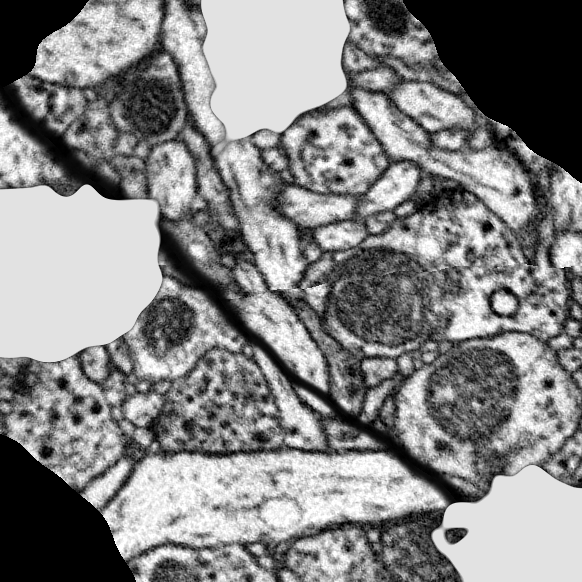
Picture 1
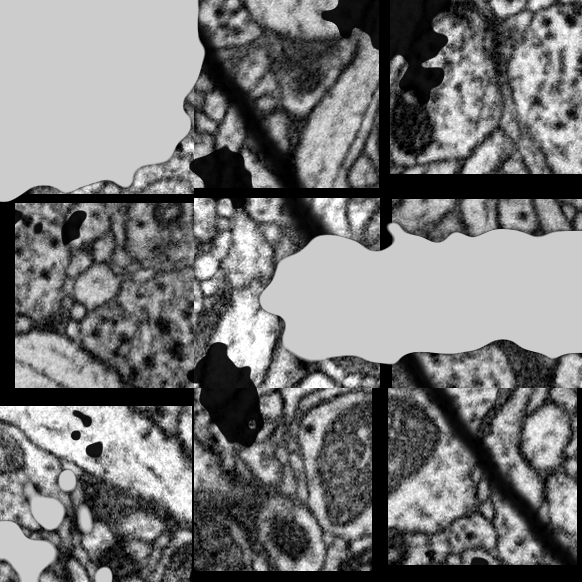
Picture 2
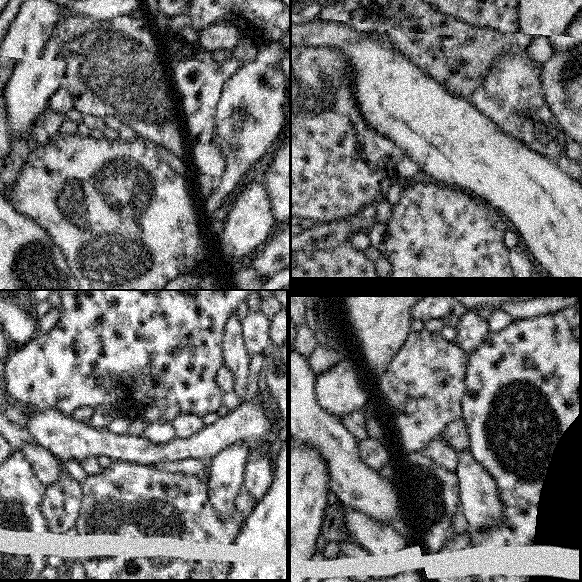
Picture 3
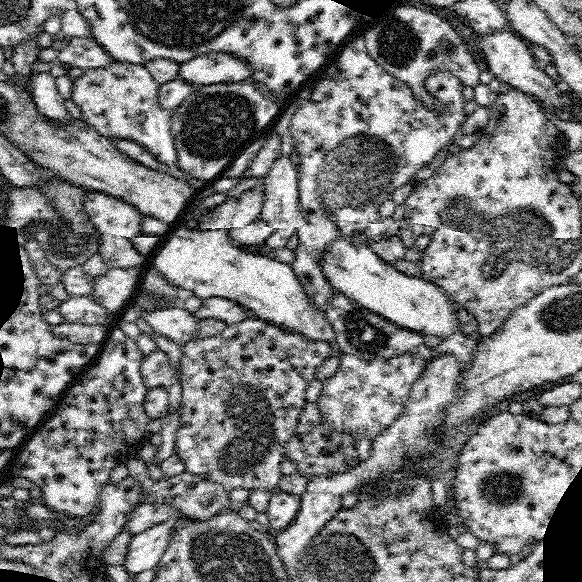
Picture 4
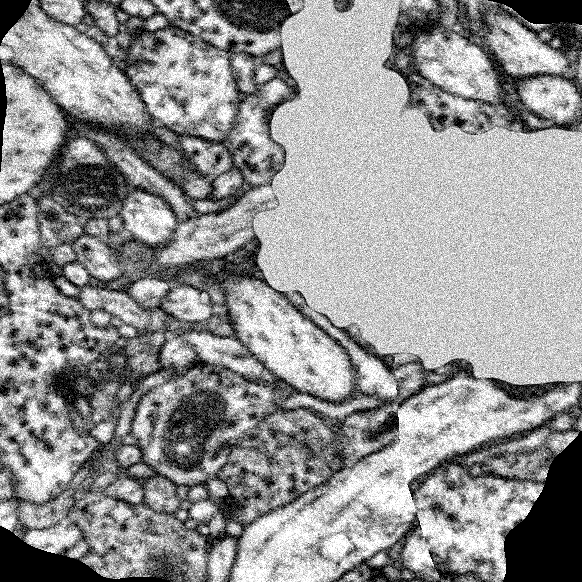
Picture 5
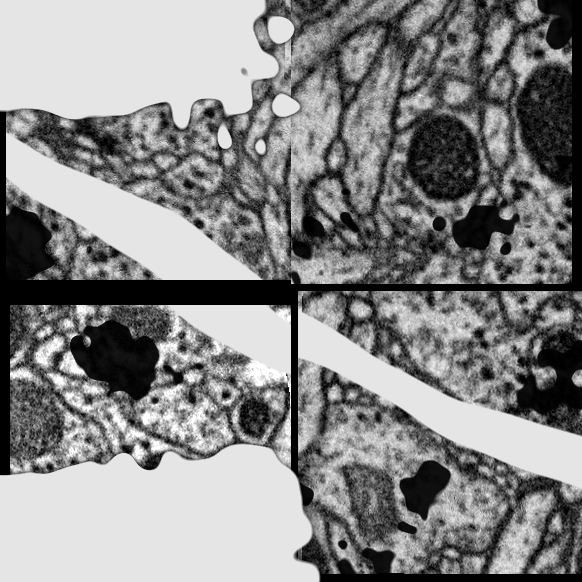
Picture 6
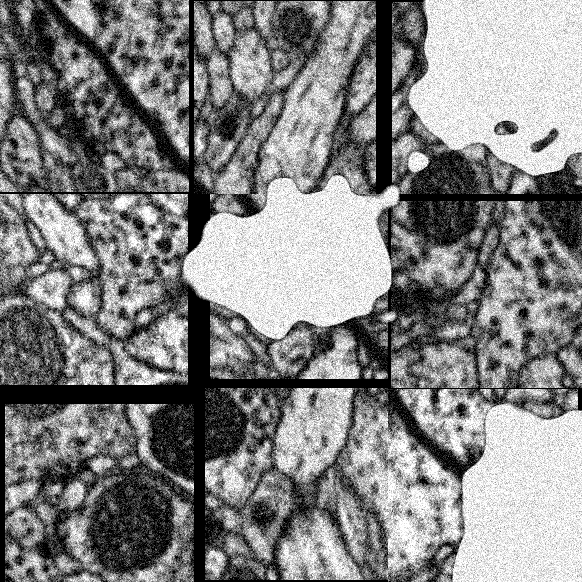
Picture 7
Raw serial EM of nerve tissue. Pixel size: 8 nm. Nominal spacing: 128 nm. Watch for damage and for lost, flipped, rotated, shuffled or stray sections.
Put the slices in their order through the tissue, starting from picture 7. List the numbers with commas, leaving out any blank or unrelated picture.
7, 6, 4, 3, 5, 1, 2

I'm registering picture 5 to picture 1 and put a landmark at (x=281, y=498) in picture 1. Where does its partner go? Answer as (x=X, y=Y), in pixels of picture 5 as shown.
(x=369, y=515)

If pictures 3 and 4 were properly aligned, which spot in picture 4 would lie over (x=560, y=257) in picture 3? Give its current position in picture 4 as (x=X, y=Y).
(x=547, y=370)

